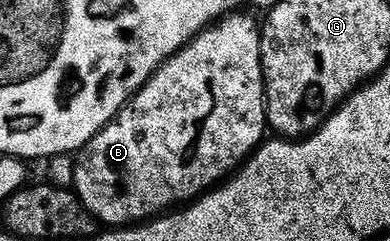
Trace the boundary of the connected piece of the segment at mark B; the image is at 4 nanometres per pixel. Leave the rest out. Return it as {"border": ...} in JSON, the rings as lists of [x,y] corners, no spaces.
{"border":[[[226,18],[220,25],[213,25],[201,31],[196,37],[190,39],[180,51],[175,51],[169,55],[137,88],[132,98],[114,115],[113,119],[76,152],[77,164],[73,167],[73,184],[71,184],[71,187],[77,198],[81,200],[86,212],[94,220],[96,220],[95,218],[102,219],[105,225],[133,225],[138,221],[148,220],[158,213],[168,212],[170,209],[192,200],[195,196],[216,184],[226,172],[236,168],[262,142],[261,126],[264,128],[267,120],[265,118],[263,84],[261,81],[261,52],[255,49],[259,43],[259,27],[256,22],[253,24],[249,19],[233,18]]]}

